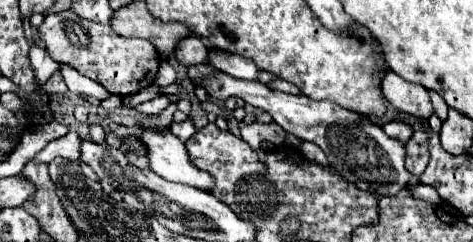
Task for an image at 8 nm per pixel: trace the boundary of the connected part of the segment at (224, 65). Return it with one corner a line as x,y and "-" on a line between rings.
217,49
209,51
209,57
207,57
205,63
215,67
217,71
229,73
231,77
237,77
237,79
251,79
251,81
255,81
257,73
259,73
255,63
245,59
243,55
233,55
233,53
227,55
227,53
221,53

